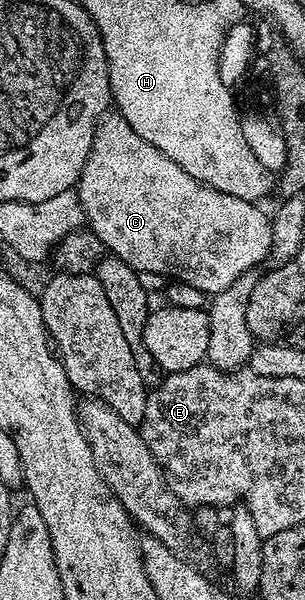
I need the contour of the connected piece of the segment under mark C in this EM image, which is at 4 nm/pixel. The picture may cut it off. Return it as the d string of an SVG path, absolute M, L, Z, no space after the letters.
M107 114L99 119L92 138L92 150L88 154L88 162L84 162L84 170L78 179L76 191L79 202L82 203L85 223L88 225L89 231L98 235L98 240L102 243L103 249L107 253L119 256L124 262L128 262L128 266L132 266L135 272L145 274L147 277L149 277L148 275L170 276L166 278L171 281L179 280L188 286L196 286L196 290L213 294L228 290L232 286L232 282L236 282L236 278L253 273L255 271L253 268L257 264L264 263L270 256L272 220L268 212L266 216L262 206L259 206L253 200L241 200L230 194L224 194L215 188L210 188L206 184L201 184L199 180L192 178L187 172L180 170L180 166L176 166L176 162L172 162L172 158L160 154L160 150L156 150L156 146L152 146L152 142L140 138L140 134L136 134L136 130L132 130L132 126L128 126L128 122L123 116Z

